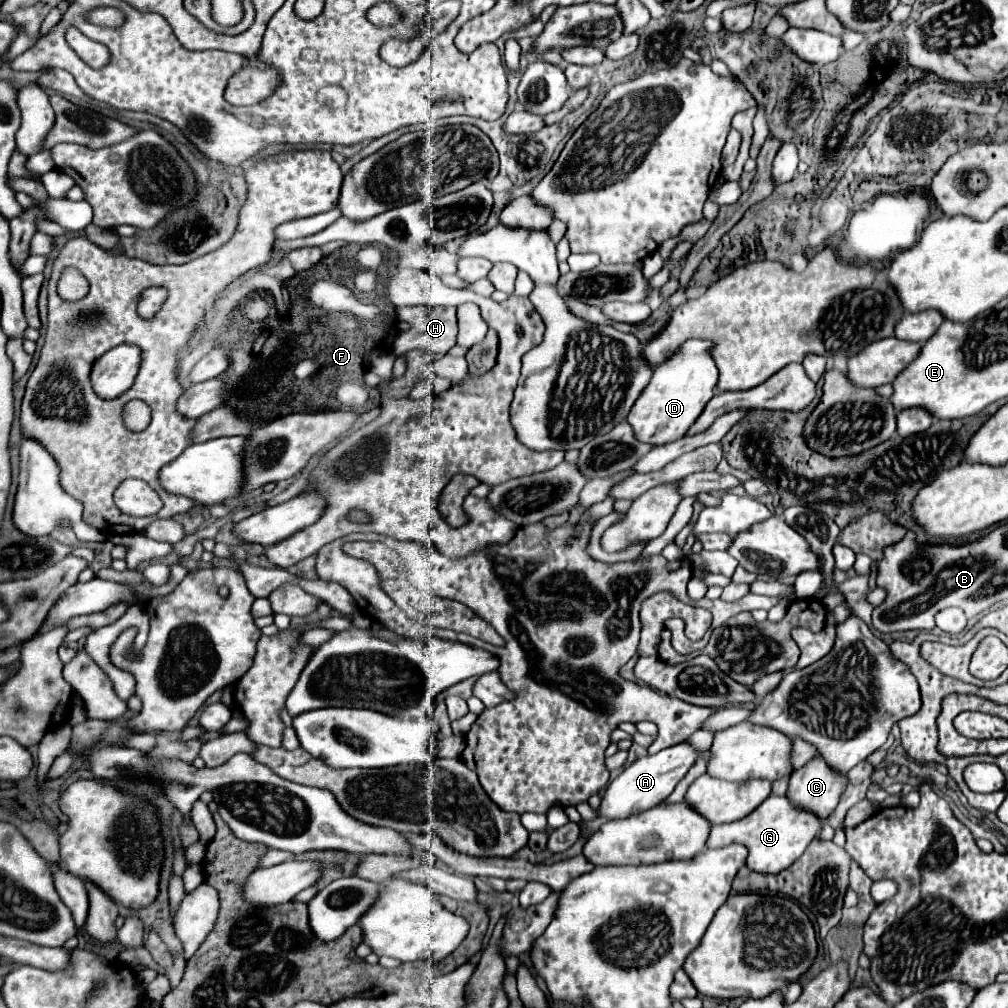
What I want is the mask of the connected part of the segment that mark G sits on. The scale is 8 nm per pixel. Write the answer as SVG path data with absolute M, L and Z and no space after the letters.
M768 796L746 818L730 822L730 824L712 826L712 834L708 836L706 848L724 848L728 844L742 844L748 848L746 866L750 870L762 872L762 874L776 874L776 872L792 866L792 862L796 862L796 858L800 858L804 854L806 846L820 832L820 826L822 824L814 814L792 806L786 800L786 796Z

